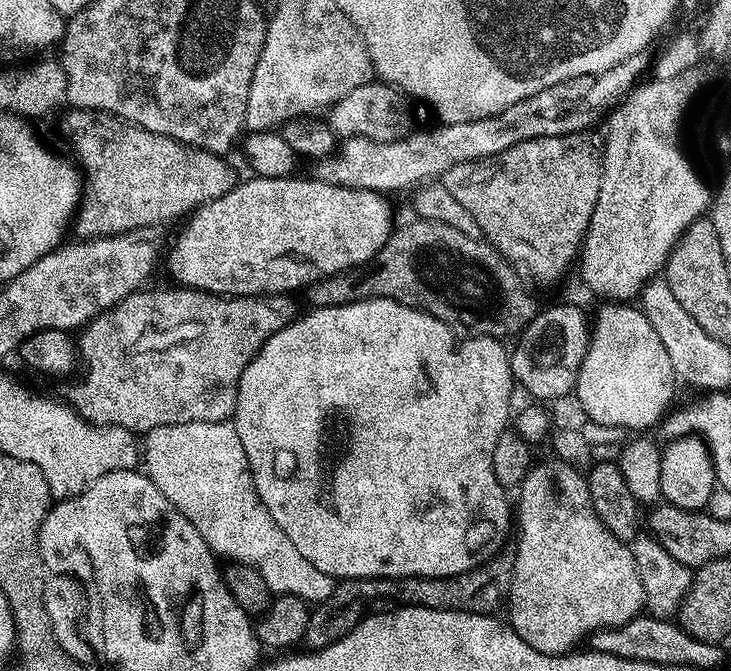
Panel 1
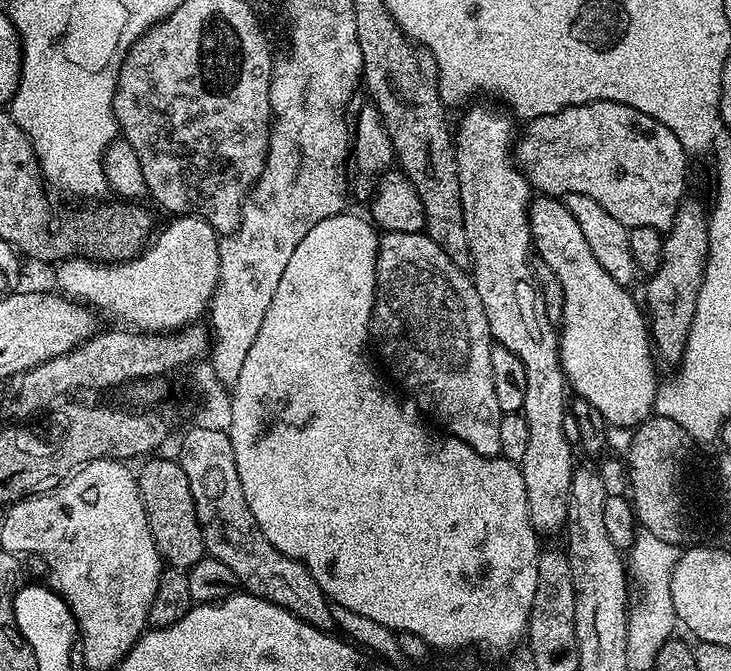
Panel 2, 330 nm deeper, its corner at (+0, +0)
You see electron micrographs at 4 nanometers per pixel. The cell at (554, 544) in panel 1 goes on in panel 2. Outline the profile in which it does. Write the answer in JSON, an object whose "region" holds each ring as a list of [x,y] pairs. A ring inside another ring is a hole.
{"region":[[[492,102],[476,104],[460,120],[460,129],[454,132],[454,147],[458,162],[458,186],[462,198],[462,218],[466,222],[468,253],[472,255],[471,275],[482,298],[482,310],[486,314],[488,329],[493,341],[499,347],[510,350],[518,356],[522,366],[526,366],[526,402],[524,417],[530,426],[530,443],[526,458],[519,462],[520,473],[526,482],[526,498],[530,506],[530,518],[537,533],[559,533],[566,524],[568,491],[572,481],[572,452],[574,445],[566,440],[562,432],[562,420],[566,413],[566,381],[560,365],[560,346],[557,329],[550,322],[544,305],[544,293],[536,283],[534,271],[534,249],[528,225],[528,210],[534,199],[534,189],[527,178],[520,173],[514,159],[513,117],[503,107]]]}

